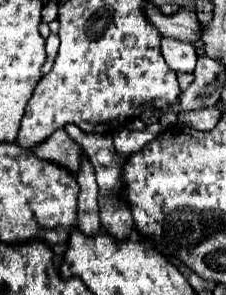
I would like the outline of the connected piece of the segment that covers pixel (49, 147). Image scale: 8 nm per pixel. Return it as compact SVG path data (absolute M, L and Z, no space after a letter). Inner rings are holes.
M58 129L54 133L54 137L50 141L44 141L44 145L38 145L34 149L34 153L36 153L36 157L54 161L56 165L60 165L76 175L80 169L80 163L82 163L80 157L84 155L84 149L76 141L72 141L64 129Z

